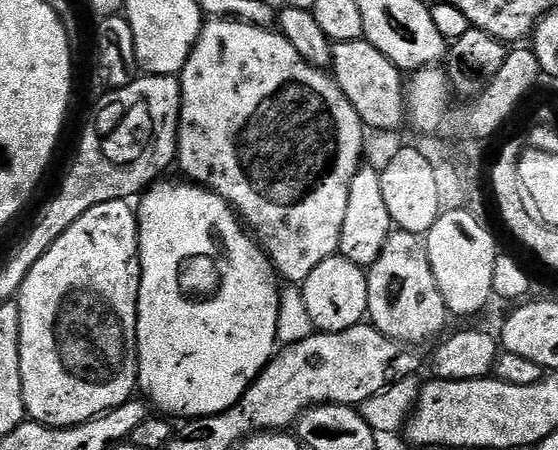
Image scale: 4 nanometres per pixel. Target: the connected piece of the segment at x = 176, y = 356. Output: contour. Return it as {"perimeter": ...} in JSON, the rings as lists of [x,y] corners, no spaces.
{"perimeter":[[[162,179],[146,188],[140,197],[140,200],[142,199],[141,204],[136,205],[139,246],[141,247],[141,285],[135,294],[137,298],[137,382],[140,391],[142,393],[145,391],[146,397],[144,396],[144,399],[154,409],[157,407],[161,411],[158,413],[169,418],[174,418],[173,416],[204,418],[226,412],[228,408],[238,404],[242,394],[253,385],[254,380],[261,375],[263,369],[273,359],[275,349],[279,344],[277,323],[279,322],[282,293],[277,292],[279,276],[264,247],[246,231],[238,213],[231,205],[224,198],[218,196],[216,192],[196,182],[176,184],[175,181],[169,179]]]}

